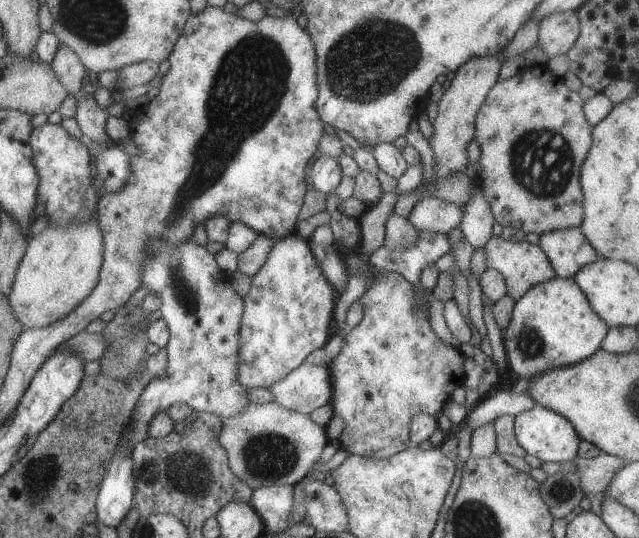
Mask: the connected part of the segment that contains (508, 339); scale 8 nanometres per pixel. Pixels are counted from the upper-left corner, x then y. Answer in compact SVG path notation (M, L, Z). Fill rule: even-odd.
M555 275L551 280L532 286L514 301L510 321L501 332L506 364L521 379L540 372L570 365L591 356L600 348L608 326L591 308L577 283Z

